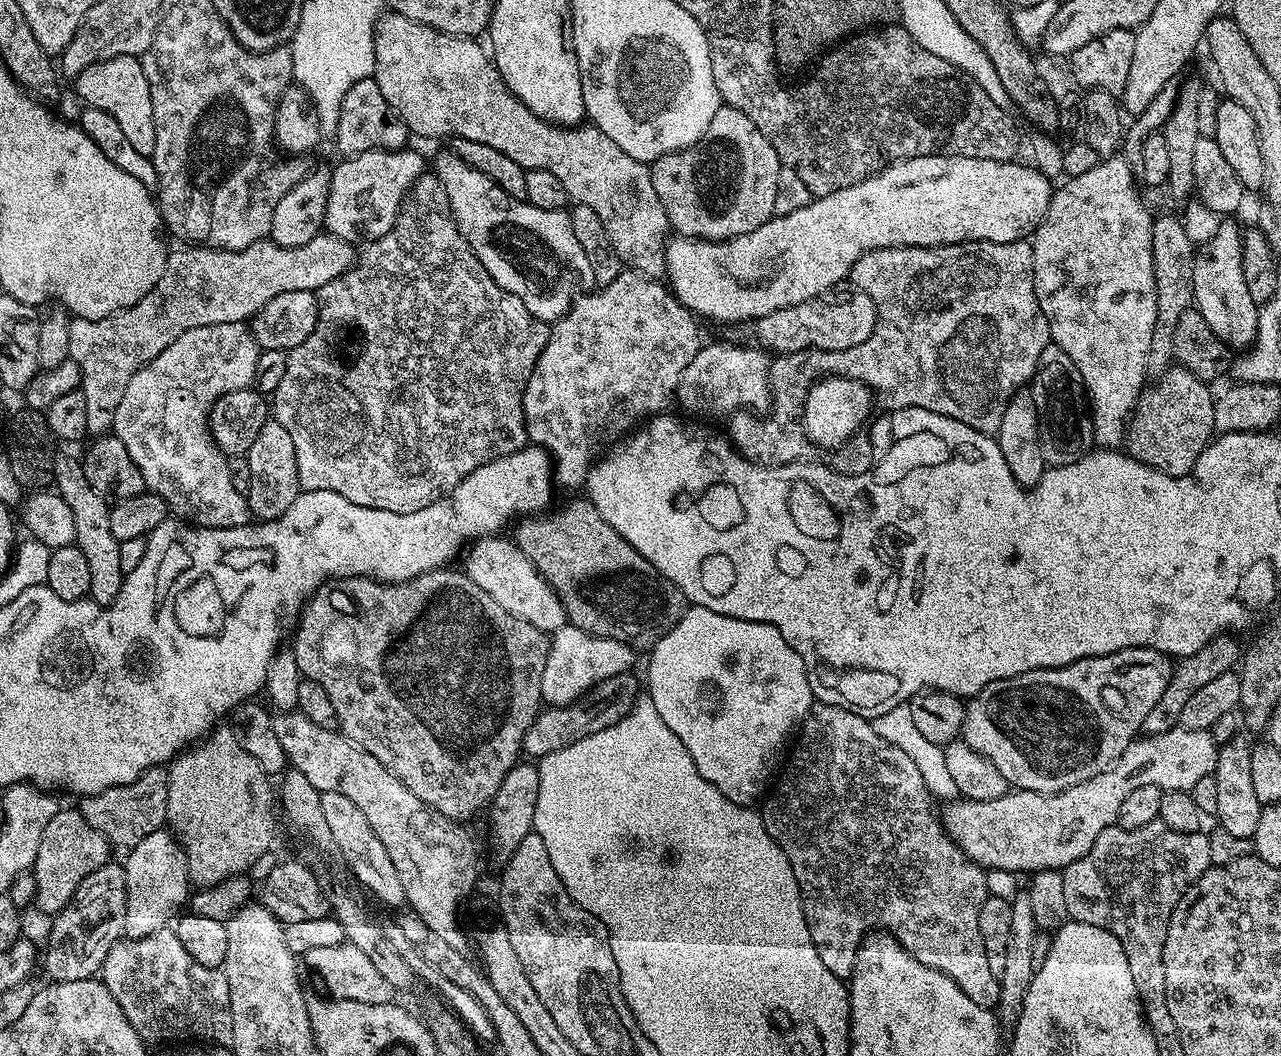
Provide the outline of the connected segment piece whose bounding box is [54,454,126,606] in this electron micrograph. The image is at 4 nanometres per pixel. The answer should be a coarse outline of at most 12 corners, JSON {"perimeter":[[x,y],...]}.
{"perimeter":[[57,455],[54,488],[74,514],[90,565],[88,596],[102,605],[124,585],[109,501],[79,459]]}

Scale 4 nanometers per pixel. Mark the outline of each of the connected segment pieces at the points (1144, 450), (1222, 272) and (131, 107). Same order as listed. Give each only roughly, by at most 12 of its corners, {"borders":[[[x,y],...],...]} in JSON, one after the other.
{"borders":[[[1169,367],[1141,395],[1126,451],[1184,476],[1214,436],[1214,392]],[[1224,218],[1194,262],[1195,311],[1229,350],[1256,343],[1241,225]],[[135,56],[94,62],[74,78],[89,108],[154,154],[150,82]]]}

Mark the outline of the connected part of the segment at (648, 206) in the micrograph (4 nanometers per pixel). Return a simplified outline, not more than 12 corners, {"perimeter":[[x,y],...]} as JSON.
{"perimeter":[[385,11],[374,78],[420,136],[550,170],[625,269],[660,278],[652,169],[538,118],[481,41]]}

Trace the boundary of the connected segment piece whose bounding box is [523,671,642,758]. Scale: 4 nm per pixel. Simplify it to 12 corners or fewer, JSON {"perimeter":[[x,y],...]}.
{"perimeter":[[627,671],[545,707],[523,755],[566,750],[626,718],[642,695]]}

